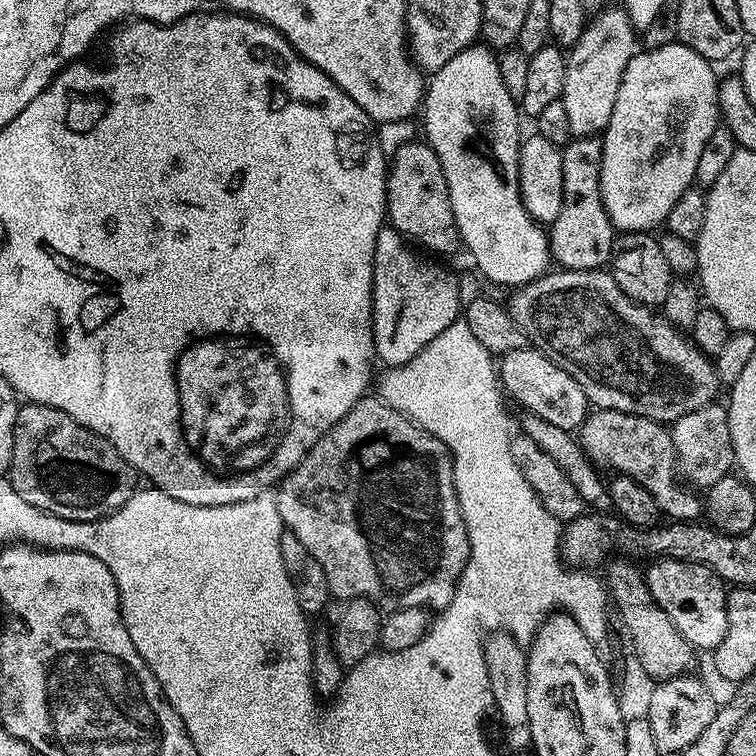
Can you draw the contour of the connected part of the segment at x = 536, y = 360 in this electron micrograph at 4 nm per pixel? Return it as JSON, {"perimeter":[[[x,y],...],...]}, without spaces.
{"perimeter":[[[534,347],[503,353],[498,360],[498,380],[503,391],[509,397],[512,395],[525,408],[525,413],[550,422],[550,426],[572,432],[588,419],[590,405],[582,386],[578,386],[578,382],[574,382],[566,370],[562,370]]]}

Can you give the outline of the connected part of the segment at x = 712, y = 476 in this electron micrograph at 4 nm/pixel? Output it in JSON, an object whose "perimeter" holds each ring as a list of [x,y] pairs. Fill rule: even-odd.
{"perimeter":[[[713,402],[698,410],[690,410],[690,414],[682,414],[682,418],[672,421],[670,431],[679,471],[689,485],[707,490],[711,484],[718,482],[718,478],[729,475],[733,471],[734,457],[728,410],[723,403]]]}

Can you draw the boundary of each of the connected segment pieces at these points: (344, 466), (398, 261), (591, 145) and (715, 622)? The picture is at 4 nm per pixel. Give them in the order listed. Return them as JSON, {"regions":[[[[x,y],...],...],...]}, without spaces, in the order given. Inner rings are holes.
{"regions":[[[[365,398],[357,402],[353,408],[346,414],[346,418],[342,418],[334,425],[329,432],[320,439],[315,446],[306,454],[306,458],[302,458],[302,462],[294,469],[293,472],[289,472],[287,476],[280,482],[278,486],[278,493],[275,497],[276,505],[278,506],[278,514],[282,518],[285,529],[289,532],[293,532],[298,538],[298,542],[302,542],[302,546],[306,546],[306,550],[310,550],[310,554],[314,554],[314,558],[318,558],[318,566],[322,566],[322,570],[326,570],[326,582],[328,583],[328,591],[333,597],[336,596],[340,599],[340,602],[347,602],[350,600],[359,600],[361,598],[370,600],[373,602],[379,602],[381,605],[389,604],[389,609],[395,610],[398,608],[423,608],[425,610],[443,610],[449,602],[452,601],[452,595],[456,589],[456,583],[460,581],[461,574],[464,573],[464,568],[468,565],[468,527],[466,522],[462,518],[462,510],[460,509],[460,503],[456,497],[456,487],[452,481],[452,455],[448,453],[448,448],[438,438],[434,438],[426,430],[422,430],[418,425],[412,423],[412,421],[406,419],[401,412],[396,412],[391,406],[384,403],[379,398]]],[[[381,228],[376,243],[374,286],[372,287],[372,333],[375,359],[384,366],[410,362],[446,326],[461,315],[460,285],[440,264],[421,254],[395,228]]],[[[578,136],[562,148],[562,190],[564,205],[552,220],[548,247],[553,261],[561,269],[603,269],[614,255],[614,229],[606,214],[600,193],[600,159],[602,143],[596,136]],[[613,244],[613,248],[612,248]]],[[[656,558],[646,568],[648,589],[666,614],[666,618],[682,634],[682,638],[693,649],[715,650],[718,642],[726,638],[726,602],[728,593],[725,581],[714,570],[694,562],[682,562],[671,558]]]]}

